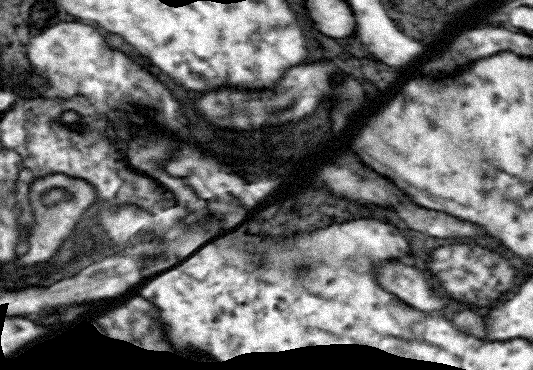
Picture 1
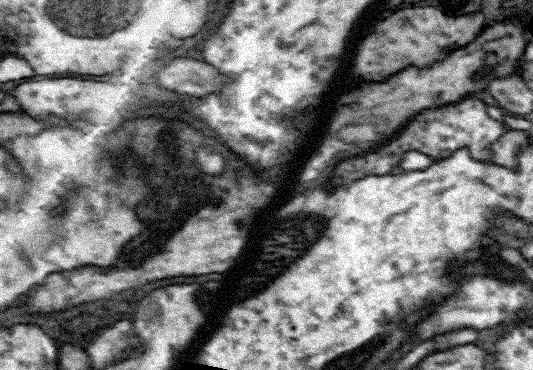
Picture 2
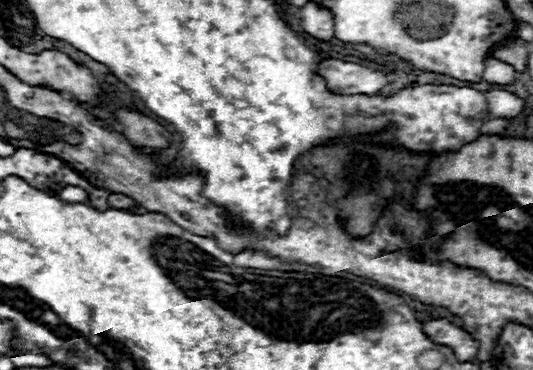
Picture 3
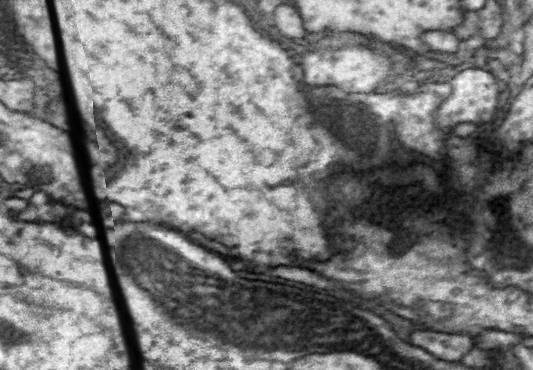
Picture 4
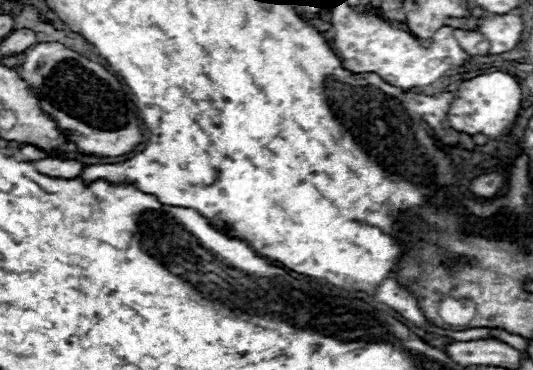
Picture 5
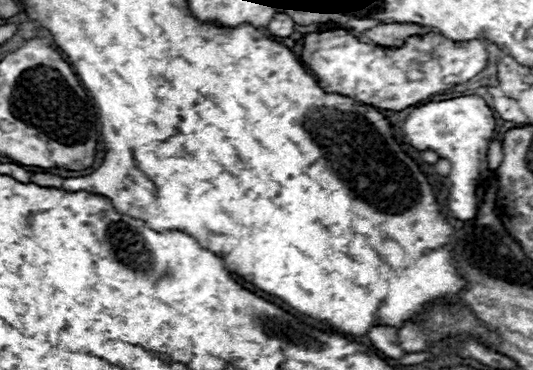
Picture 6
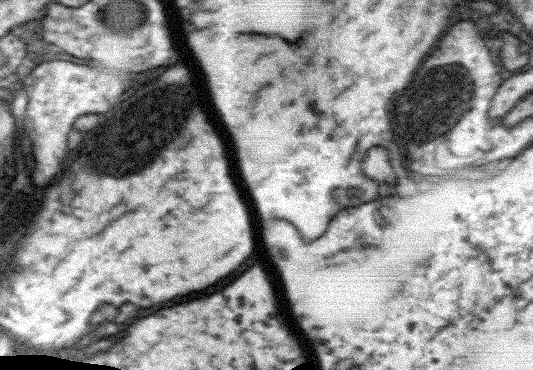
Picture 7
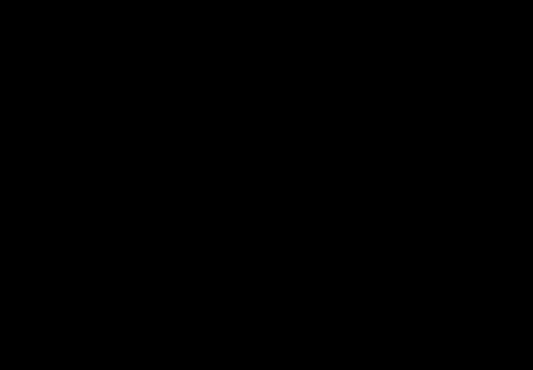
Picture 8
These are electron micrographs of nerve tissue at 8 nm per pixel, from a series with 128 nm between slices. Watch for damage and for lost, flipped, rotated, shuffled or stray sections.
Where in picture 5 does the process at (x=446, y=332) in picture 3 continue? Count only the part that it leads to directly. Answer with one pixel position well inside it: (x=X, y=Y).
(x=465, y=353)

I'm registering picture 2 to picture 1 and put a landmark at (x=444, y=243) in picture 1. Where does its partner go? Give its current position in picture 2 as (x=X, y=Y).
(x=102, y=294)

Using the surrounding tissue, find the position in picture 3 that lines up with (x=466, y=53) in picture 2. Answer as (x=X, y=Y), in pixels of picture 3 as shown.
(x=16, y=90)

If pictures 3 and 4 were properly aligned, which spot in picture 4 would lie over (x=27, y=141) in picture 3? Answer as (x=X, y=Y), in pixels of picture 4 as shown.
(x=42, y=183)

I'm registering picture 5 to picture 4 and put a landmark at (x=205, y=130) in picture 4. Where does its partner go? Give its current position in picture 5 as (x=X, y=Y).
(x=241, y=117)

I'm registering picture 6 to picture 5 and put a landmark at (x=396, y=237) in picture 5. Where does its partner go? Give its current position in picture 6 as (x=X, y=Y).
(x=364, y=257)

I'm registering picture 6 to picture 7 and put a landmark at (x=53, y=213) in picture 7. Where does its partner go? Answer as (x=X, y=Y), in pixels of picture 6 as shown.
(x=459, y=248)

